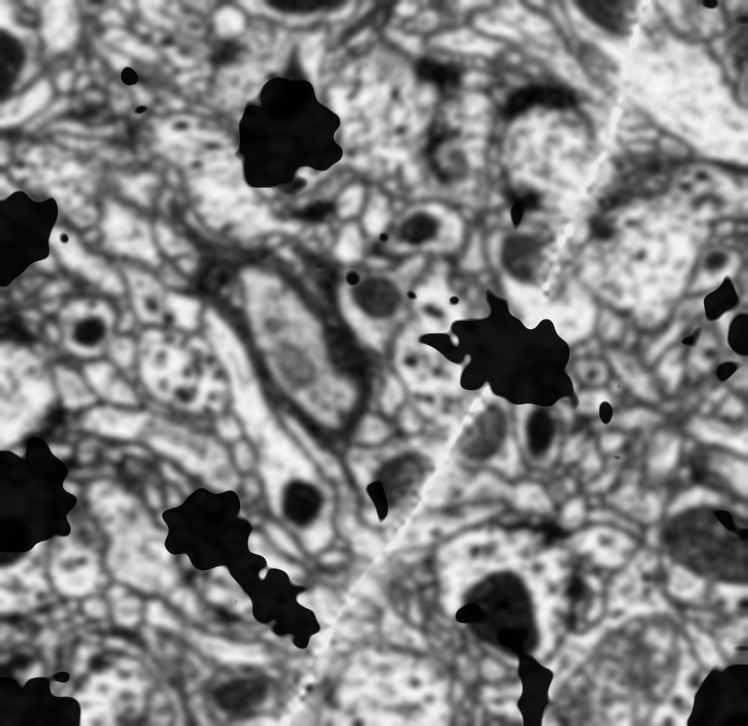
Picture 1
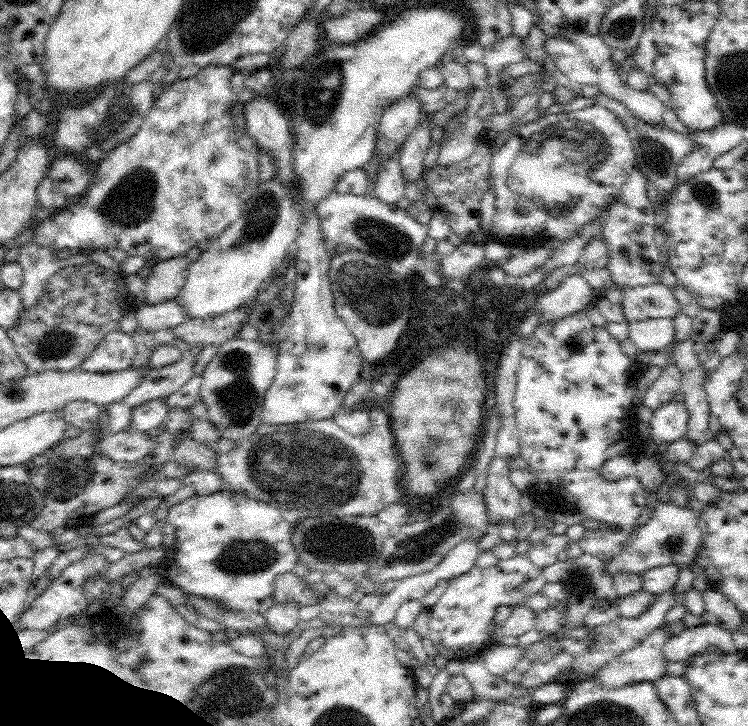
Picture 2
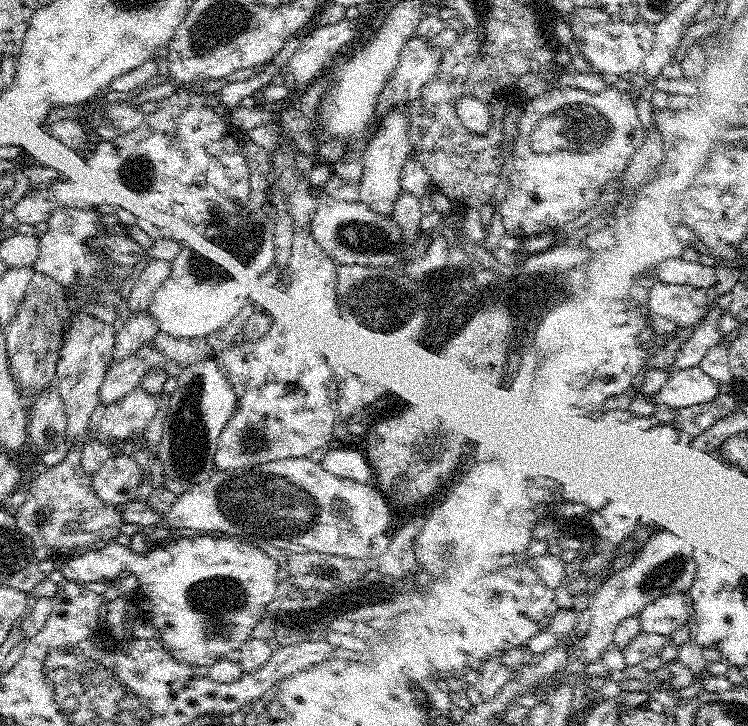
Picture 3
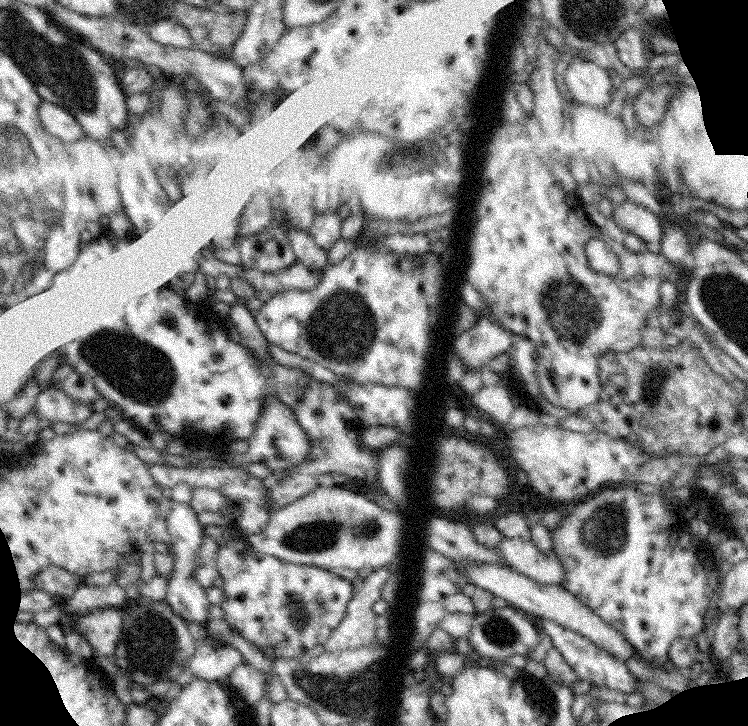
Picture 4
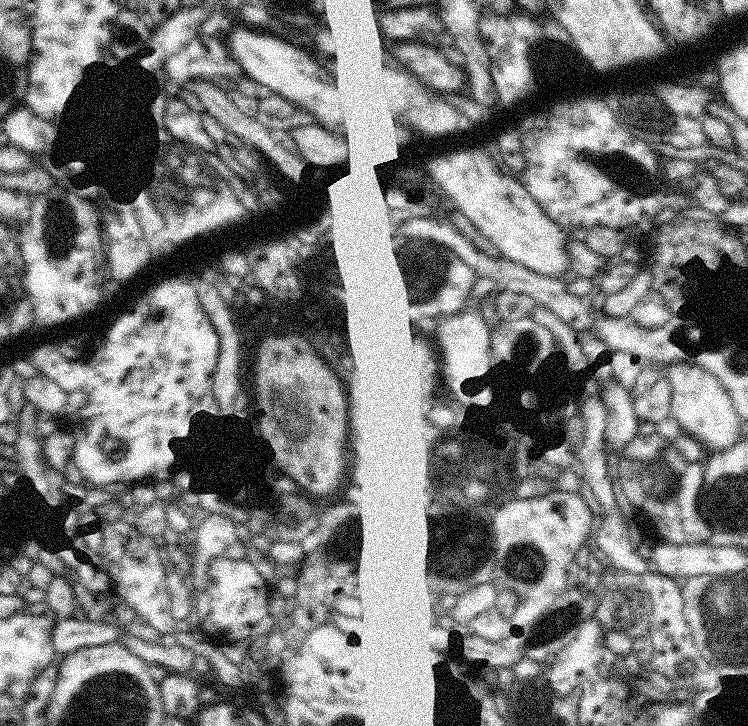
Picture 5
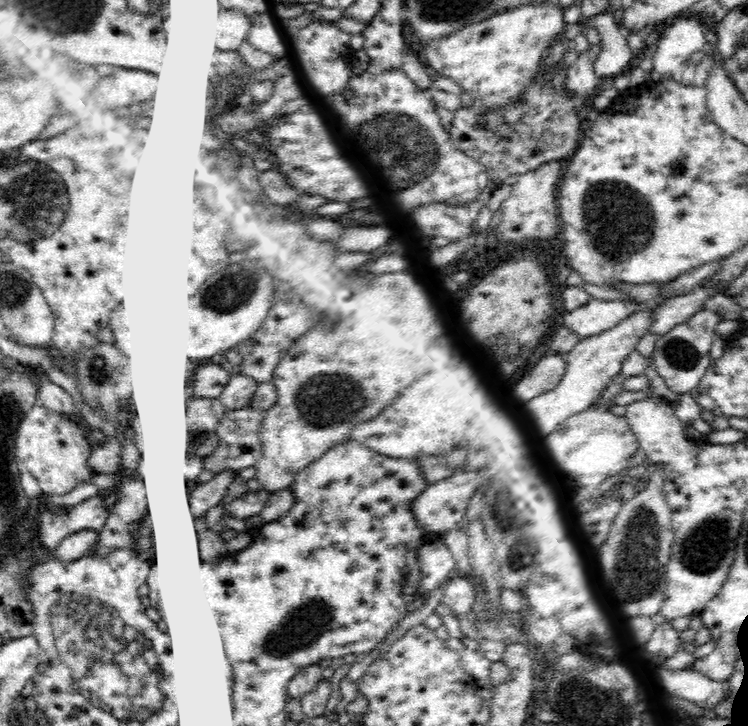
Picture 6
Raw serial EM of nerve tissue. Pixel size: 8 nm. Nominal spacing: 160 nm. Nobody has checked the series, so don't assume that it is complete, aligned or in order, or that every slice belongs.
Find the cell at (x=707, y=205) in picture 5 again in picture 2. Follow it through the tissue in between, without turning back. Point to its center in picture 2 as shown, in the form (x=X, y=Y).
(x=40, y=264)

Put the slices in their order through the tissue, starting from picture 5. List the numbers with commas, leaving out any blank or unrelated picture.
5, 2, 3, 1, 4, 6

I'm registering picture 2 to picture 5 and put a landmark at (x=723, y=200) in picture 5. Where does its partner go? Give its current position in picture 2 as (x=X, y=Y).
(x=39, y=235)

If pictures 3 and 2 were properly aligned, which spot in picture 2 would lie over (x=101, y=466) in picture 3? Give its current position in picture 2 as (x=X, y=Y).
(x=134, y=430)

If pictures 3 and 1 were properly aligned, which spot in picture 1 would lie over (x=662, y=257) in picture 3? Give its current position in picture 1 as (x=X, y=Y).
(x=107, y=268)

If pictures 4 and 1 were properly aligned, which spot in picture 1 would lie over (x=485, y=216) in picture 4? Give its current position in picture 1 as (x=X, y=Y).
(x=449, y=171)

